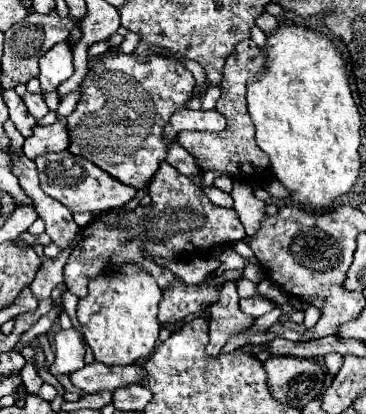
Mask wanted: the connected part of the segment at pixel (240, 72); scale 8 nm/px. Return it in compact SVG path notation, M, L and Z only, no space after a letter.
M242 41L236 45L236 51L226 59L224 67L224 81L222 81L222 97L216 103L216 109L226 115L228 125L220 133L178 133L176 143L180 143L198 163L208 169L218 169L224 175L230 177L240 177L244 181L252 179L262 179L268 167L268 157L256 147L254 141L254 123L250 121L250 115L246 111L246 91L248 91L248 81L254 79L260 71L266 67L266 55L264 51L252 41Z

